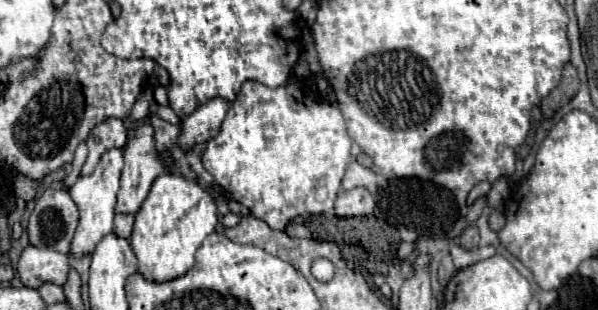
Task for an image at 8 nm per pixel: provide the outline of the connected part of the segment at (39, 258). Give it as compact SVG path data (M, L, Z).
M29 245L21 253L17 271L21 281L31 289L37 289L45 281L63 285L69 273L69 257L49 247Z

